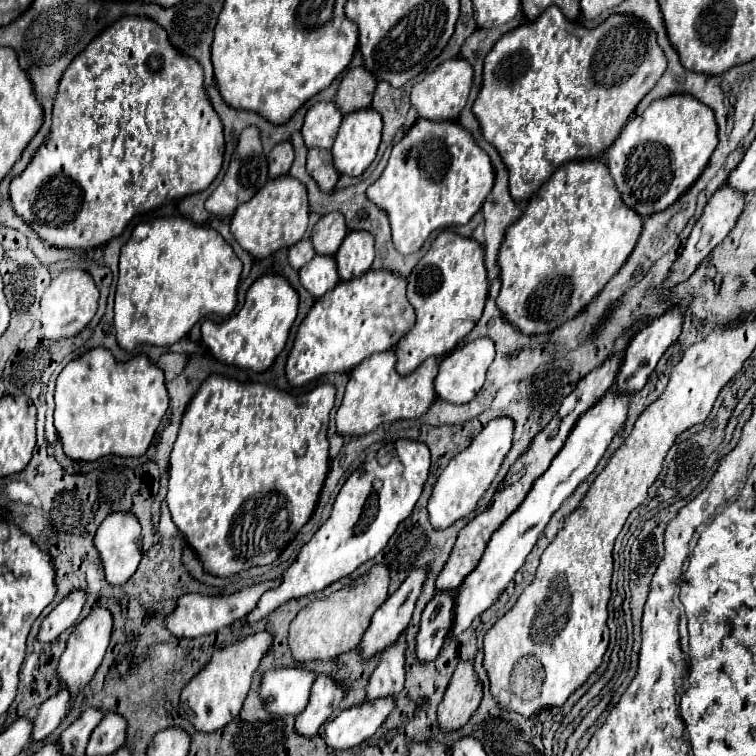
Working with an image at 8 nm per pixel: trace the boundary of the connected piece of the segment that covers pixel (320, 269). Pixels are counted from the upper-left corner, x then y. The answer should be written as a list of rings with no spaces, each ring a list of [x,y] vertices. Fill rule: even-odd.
[[[314,255],[314,259],[306,267],[300,269],[300,285],[314,299],[324,297],[324,293],[334,289],[338,281],[340,281],[340,277],[338,277],[338,271],[336,271],[334,257]]]

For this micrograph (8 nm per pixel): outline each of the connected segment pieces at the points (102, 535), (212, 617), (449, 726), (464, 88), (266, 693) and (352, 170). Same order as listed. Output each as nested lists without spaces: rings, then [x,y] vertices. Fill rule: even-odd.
[[[110,513],[98,527],[94,545],[102,557],[106,581],[112,585],[126,583],[140,559],[140,523],[134,513]]]
[[[280,579],[276,581],[264,581],[260,585],[252,585],[252,587],[246,587],[238,593],[232,593],[232,595],[220,595],[220,597],[208,597],[208,595],[198,595],[198,593],[188,593],[188,595],[182,595],[176,603],[176,609],[172,613],[166,615],[166,627],[172,635],[176,637],[200,637],[200,635],[208,635],[208,633],[216,633],[236,621],[240,621],[246,613],[250,613],[254,609],[254,605],[258,603],[260,595],[264,591],[268,591],[270,587],[276,587],[280,583]]]
[[[470,661],[458,663],[452,681],[438,705],[438,725],[442,731],[456,731],[468,723],[482,701],[482,683]]]
[[[462,57],[448,59],[412,87],[412,95],[410,95],[412,107],[418,111],[420,117],[430,119],[430,121],[456,121],[462,107],[468,101],[472,77],[474,77],[474,71],[472,71],[470,63],[466,63],[466,59],[462,59]]]
[[[278,667],[262,675],[260,699],[274,715],[298,715],[306,707],[316,675],[306,669]]]
[[[374,109],[348,113],[332,147],[334,167],[342,175],[362,175],[376,159],[382,137],[382,117]]]

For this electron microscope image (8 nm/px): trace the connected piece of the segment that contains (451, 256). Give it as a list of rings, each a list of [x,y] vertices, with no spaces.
[[[442,231],[408,277],[408,301],[414,305],[416,325],[396,345],[396,371],[408,375],[428,357],[450,353],[478,323],[486,295],[484,247],[474,239]]]

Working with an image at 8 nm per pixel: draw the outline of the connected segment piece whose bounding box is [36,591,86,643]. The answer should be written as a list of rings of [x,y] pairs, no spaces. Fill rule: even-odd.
[[[72,591],[70,595],[66,595],[66,599],[62,603],[58,603],[42,621],[40,631],[38,631],[38,641],[40,643],[52,643],[54,639],[58,639],[58,635],[62,631],[66,631],[68,627],[72,627],[84,607],[86,601],[86,593],[84,591]]]

